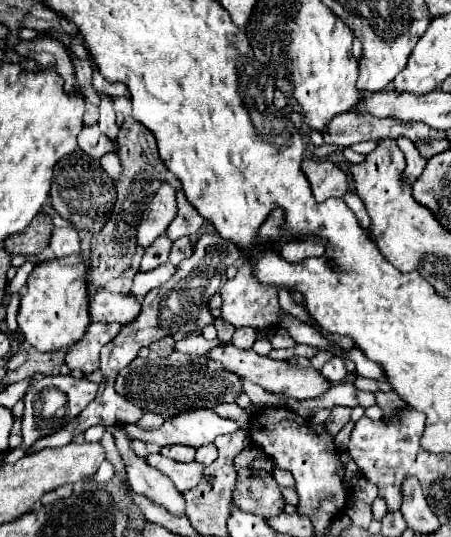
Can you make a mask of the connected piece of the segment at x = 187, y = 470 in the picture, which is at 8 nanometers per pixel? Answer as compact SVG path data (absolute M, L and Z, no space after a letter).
M161 453L149 455L145 461L151 467L159 469L163 475L167 475L175 483L179 493L185 493L185 491L193 489L195 485L199 485L201 477L203 477L203 469L205 469L203 463L197 463L197 461L193 461L193 463L177 463L177 461L171 461L171 459L163 457Z

